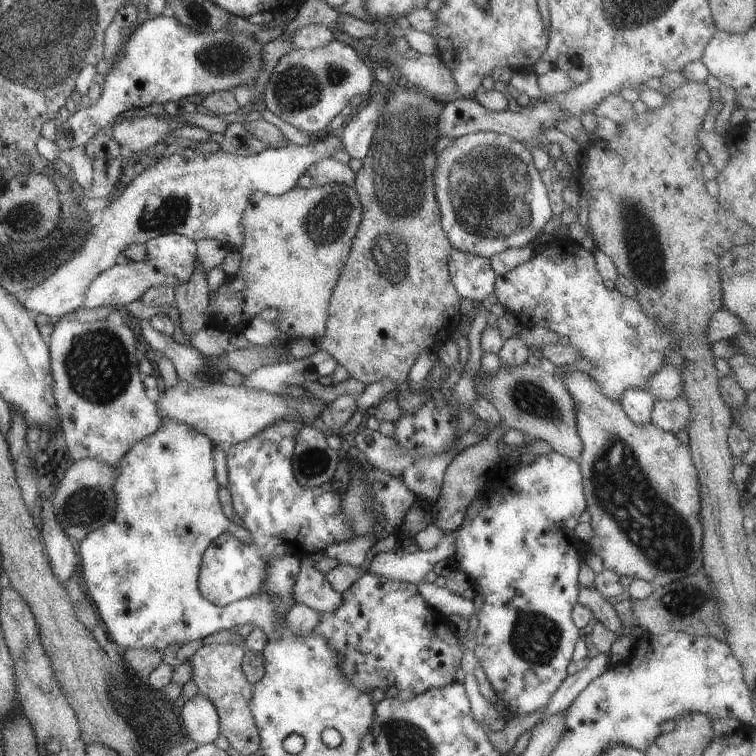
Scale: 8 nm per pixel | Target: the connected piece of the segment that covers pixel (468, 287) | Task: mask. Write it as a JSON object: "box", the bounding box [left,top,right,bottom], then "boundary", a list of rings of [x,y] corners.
{"box":[448,249,497,304],"boundary":[[[452,249],[448,259],[451,282],[463,299],[479,304],[495,292],[497,274],[492,270],[491,258]]]}

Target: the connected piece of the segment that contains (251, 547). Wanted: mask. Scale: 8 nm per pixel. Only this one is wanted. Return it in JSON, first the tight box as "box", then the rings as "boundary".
{"box":[197,421,356,607],"boundary":[[[280,421],[266,427],[247,441],[226,447],[228,485],[231,492],[233,507],[242,518],[244,528],[253,536],[251,544],[242,544],[229,533],[222,533],[212,541],[204,551],[199,566],[197,587],[199,593],[212,604],[223,607],[241,598],[257,593],[265,579],[265,568],[277,558],[286,555],[306,558],[312,552],[324,551],[330,544],[351,540],[356,536],[346,523],[340,503],[344,498],[338,495],[332,482],[316,488],[300,486],[296,480],[292,458],[296,444],[296,433],[299,424],[293,421]]]}

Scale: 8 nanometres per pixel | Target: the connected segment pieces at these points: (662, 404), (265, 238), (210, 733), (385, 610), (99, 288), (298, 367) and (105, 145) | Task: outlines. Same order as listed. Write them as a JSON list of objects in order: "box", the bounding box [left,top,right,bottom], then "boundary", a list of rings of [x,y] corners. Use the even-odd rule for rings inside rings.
[{"box":[651,394,690,433],"boundary":[[[682,394],[671,401],[655,399],[651,422],[665,431],[676,433],[682,428],[687,428],[690,416],[689,404],[685,402],[685,396]]]},{"box":[210,184,362,342],"boundary":[[[315,184],[314,187],[305,189],[296,186],[281,195],[263,192],[253,194],[242,215],[245,235],[239,248],[241,265],[234,277],[227,277],[217,291],[210,295],[211,320],[216,314],[221,314],[230,322],[240,325],[260,316],[266,308],[275,308],[282,312],[275,324],[291,340],[308,338],[314,342],[319,341],[325,333],[329,300],[348,260],[353,238],[361,223],[362,211],[359,194],[354,187],[345,184]]]},{"box":[179,694,220,745],"boundary":[[[205,694],[194,695],[179,712],[188,740],[205,745],[220,736],[219,712]]]},{"box":[316,572,468,695],"boundary":[[[368,572],[341,595],[343,602],[340,606],[321,613],[316,632],[327,639],[329,647],[336,651],[337,658],[342,661],[341,673],[348,683],[365,693],[396,686],[400,691],[409,690],[413,695],[421,695],[456,682],[454,674],[468,656],[465,641],[449,627],[449,617],[429,606],[417,585],[390,581]]]},{"box":[82,233,197,308],"boundary":[[[166,233],[146,243],[146,260],[129,263],[120,261],[114,266],[101,272],[91,283],[86,291],[82,308],[97,306],[122,307],[136,305],[146,289],[154,285],[177,287],[190,280],[196,267],[197,244],[186,235]]]},{"box":[242,348,338,394],"boundary":[[[320,348],[316,353],[302,359],[257,368],[244,376],[242,385],[283,394],[290,384],[301,385],[303,382],[317,381],[322,376],[331,375],[338,363],[327,350]]]},{"box":[85,128,123,199],"boundary":[[[104,128],[92,135],[85,146],[93,160],[91,195],[107,199],[123,172],[123,158],[118,153],[119,142],[109,133],[108,128]]]}]

